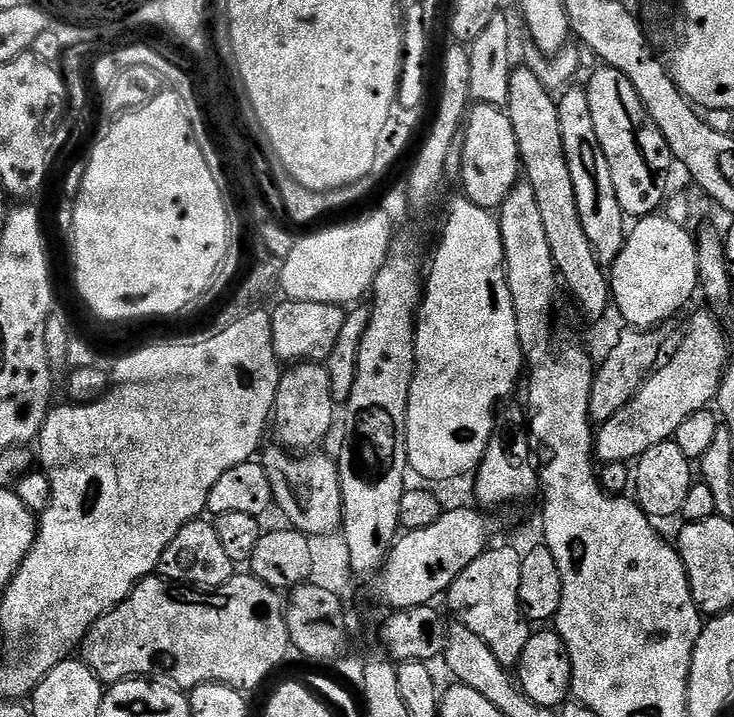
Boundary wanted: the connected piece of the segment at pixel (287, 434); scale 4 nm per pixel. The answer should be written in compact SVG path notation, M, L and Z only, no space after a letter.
M300 362L283 373L272 403L270 428L276 431L275 443L293 454L308 454L328 436L332 428L333 386L325 369L316 362Z

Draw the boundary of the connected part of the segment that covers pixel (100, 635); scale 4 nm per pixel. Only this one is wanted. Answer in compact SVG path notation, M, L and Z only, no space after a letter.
M153 574L147 580L140 581L136 589L133 590L124 601L113 608L112 611L106 613L103 618L96 621L84 636L82 641L82 659L88 669L99 678L100 683L105 686L120 683L121 680L130 680L133 678L152 678L156 672L165 672L167 679L171 681L175 687L181 690L191 690L202 686L203 684L225 684L231 688L236 688L239 692L251 694L290 653L290 641L288 638L288 622L286 619L285 601L280 601L281 593L277 589L269 588L267 584L257 580L251 574L233 575L232 579L224 585L223 588L213 591L211 594L205 594L200 590L181 590L179 587L173 586L169 581L161 578L159 575Z

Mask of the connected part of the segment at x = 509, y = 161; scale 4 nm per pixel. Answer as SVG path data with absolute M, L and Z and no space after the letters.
M477 103L467 113L466 123L462 128L462 144L463 140L464 149L460 152L463 195L467 196L470 202L483 208L499 209L522 176L518 142L514 138L514 128L510 126L507 111L503 107Z

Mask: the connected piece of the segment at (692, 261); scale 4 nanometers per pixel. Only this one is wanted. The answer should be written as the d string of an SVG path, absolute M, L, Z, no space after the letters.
M664 214L639 217L627 233L624 249L610 265L610 296L625 325L652 330L668 320L698 292L694 236Z

